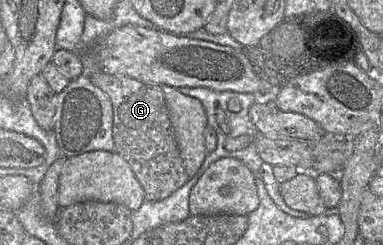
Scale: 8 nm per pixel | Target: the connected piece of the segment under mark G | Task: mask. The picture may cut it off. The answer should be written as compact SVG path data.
M104 72L88 76L112 103L115 151L130 165L144 189L145 200L164 200L186 184L190 177L179 152L161 86Z

